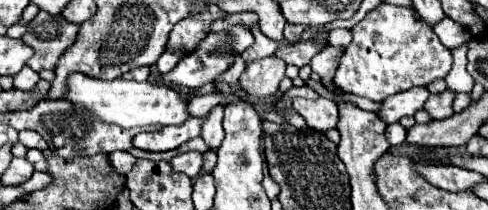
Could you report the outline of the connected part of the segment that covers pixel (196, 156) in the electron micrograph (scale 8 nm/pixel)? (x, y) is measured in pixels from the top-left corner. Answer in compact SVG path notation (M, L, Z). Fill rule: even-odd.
M188 151L188 153L180 153L170 161L172 169L178 173L186 173L188 177L196 177L200 175L200 167L202 167L202 155L196 151Z

